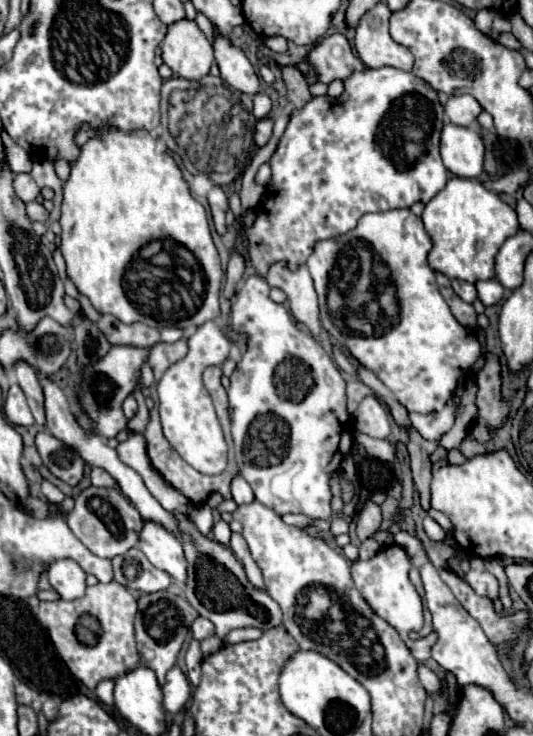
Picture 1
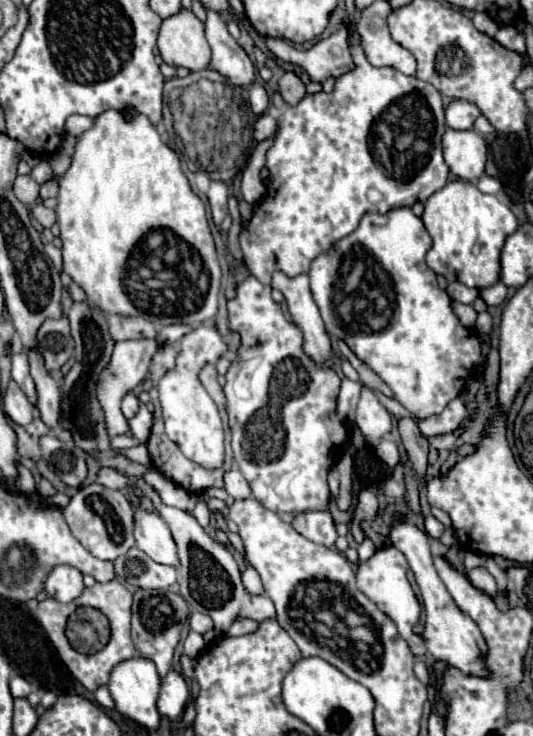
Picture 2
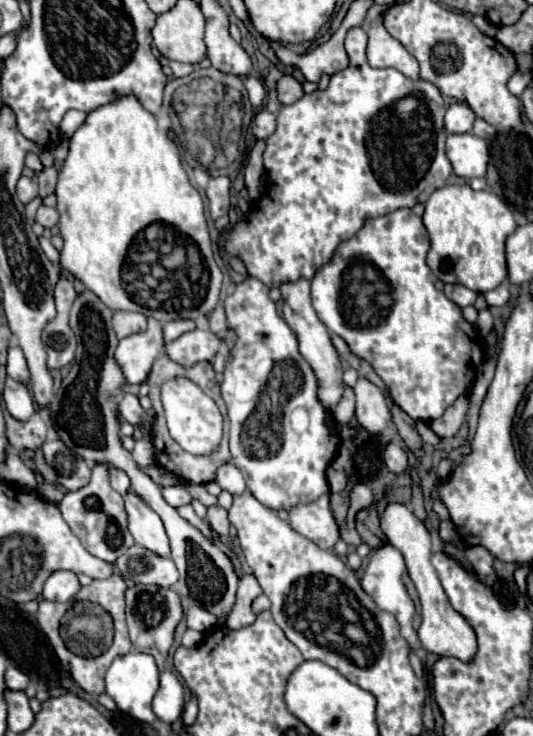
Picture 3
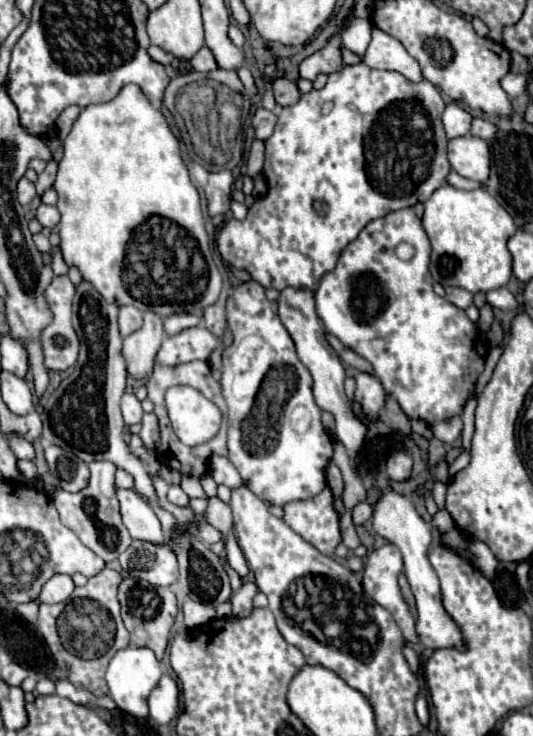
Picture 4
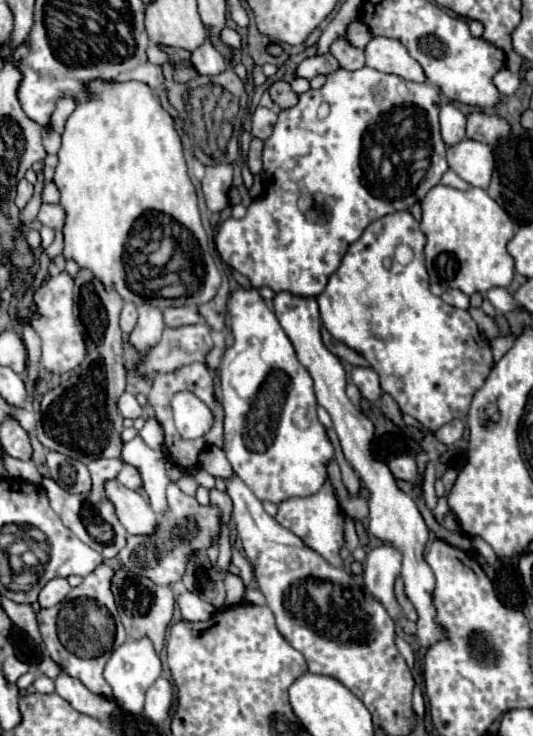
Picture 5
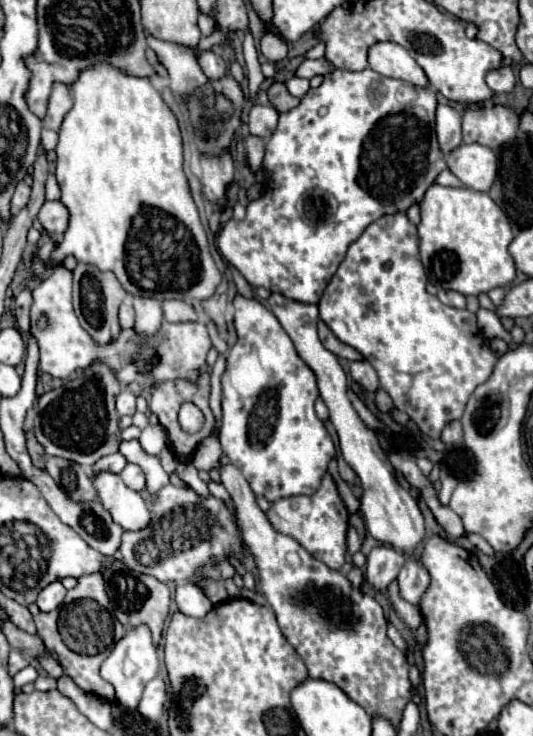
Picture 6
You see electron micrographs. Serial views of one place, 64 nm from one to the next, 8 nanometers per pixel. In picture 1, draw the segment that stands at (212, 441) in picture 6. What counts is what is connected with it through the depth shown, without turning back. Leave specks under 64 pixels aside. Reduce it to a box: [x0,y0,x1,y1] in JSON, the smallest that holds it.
[232,474,254,504]

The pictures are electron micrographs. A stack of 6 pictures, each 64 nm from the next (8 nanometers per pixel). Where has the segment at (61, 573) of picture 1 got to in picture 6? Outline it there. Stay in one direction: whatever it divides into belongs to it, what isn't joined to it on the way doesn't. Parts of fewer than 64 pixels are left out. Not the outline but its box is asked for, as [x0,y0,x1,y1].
[36,580,66,612]

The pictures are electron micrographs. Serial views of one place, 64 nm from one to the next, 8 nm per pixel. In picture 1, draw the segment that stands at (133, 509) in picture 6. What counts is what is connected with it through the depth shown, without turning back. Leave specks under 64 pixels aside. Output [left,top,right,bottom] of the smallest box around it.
[138,522,186,584]

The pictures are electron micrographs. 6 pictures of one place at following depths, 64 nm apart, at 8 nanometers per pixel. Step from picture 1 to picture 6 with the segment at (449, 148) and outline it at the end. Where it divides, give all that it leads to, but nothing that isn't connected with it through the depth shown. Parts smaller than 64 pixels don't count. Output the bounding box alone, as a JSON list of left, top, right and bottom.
[446,144,496,192]

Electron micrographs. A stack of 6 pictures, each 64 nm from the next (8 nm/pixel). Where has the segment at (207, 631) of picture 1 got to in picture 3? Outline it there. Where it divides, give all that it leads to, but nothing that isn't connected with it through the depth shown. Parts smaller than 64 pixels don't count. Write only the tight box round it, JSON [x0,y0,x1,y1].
[186,606,216,632]

